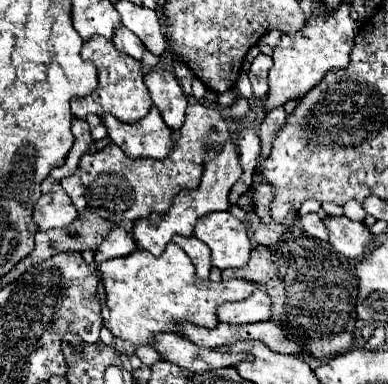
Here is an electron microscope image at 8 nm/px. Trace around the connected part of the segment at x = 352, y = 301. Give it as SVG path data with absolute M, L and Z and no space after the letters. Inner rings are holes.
M296 223L280 237L280 241L272 247L254 245L250 253L250 261L240 269L224 269L222 279L244 279L256 281L266 287L266 293L272 299L272 319L276 325L284 325L288 329L288 337L292 337L302 351L312 357L334 357L346 353L354 341L354 325L356 325L356 295L358 295L358 277L354 269L354 261L336 253L330 243L316 241L304 233L302 225Z

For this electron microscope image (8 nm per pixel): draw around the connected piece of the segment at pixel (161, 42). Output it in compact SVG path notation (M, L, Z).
M118 1L116 11L122 17L122 23L140 37L140 41L144 43L144 47L160 57L166 51L166 37L162 35L162 27L160 27L160 15L152 9L128 3L128 1Z

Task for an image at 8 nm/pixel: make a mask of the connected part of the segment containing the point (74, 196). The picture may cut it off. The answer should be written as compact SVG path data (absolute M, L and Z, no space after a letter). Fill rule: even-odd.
M74 173L72 177L64 177L64 181L60 183L64 187L64 191L70 195L72 203L76 205L78 211L82 211L86 207L86 199L84 199L84 187L82 187L82 181L80 177Z

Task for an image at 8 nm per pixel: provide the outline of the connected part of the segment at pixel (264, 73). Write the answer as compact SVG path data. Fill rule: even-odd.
M258 55L252 65L250 65L250 83L252 83L252 89L254 89L254 95L256 97L266 97L268 93L268 71L272 67L272 57L268 55Z

